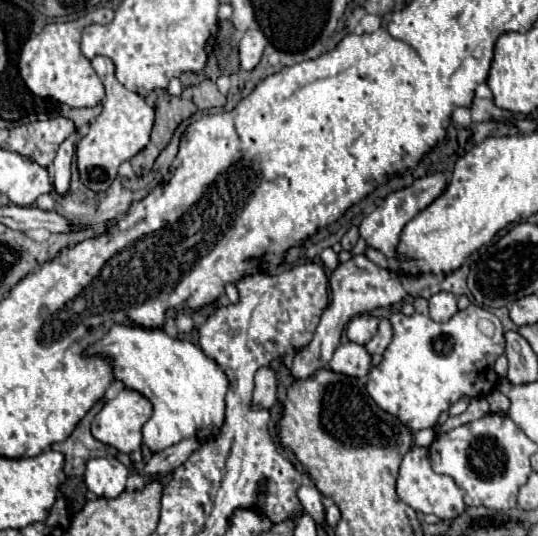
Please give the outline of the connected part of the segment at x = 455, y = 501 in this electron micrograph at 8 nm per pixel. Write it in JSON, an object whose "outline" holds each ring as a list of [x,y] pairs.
{"outline":[[[413,446],[403,462],[401,462],[401,470],[399,470],[399,478],[397,478],[397,496],[409,504],[413,510],[421,512],[421,514],[435,514],[437,518],[445,520],[445,518],[457,518],[463,510],[463,490],[457,488],[457,484],[443,474],[433,472],[431,464],[429,464],[429,448],[419,448]]]}

